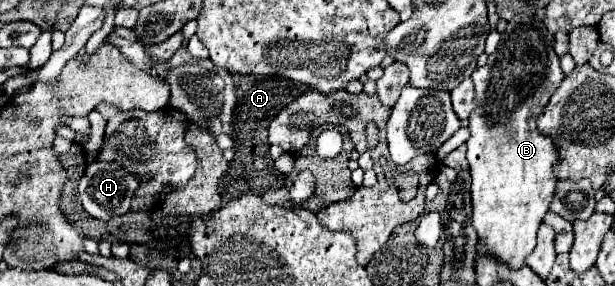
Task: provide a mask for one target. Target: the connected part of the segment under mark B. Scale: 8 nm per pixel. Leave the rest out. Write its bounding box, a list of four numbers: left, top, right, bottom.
[468,16,564,268]

